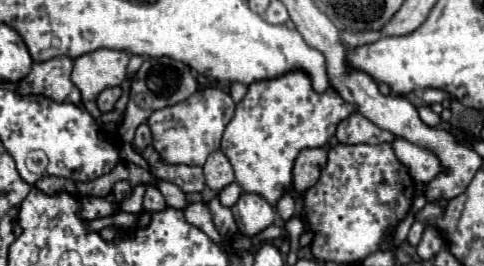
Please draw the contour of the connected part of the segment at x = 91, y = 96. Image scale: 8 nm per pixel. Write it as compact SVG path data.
M99 48L95 52L83 54L75 58L71 80L81 90L83 106L95 120L99 120L101 112L95 104L97 96L111 86L119 86L127 76L127 64L131 54L125 50L109 50Z

